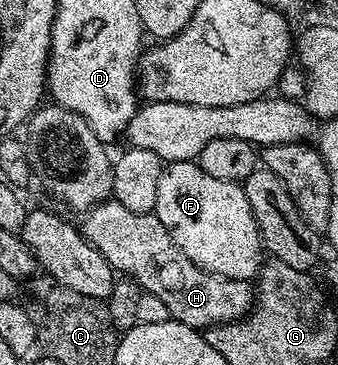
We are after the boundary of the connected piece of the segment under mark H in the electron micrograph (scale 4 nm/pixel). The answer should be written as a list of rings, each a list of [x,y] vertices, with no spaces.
[[[114,199],[100,201],[82,214],[81,232],[110,263],[116,274],[132,277],[144,294],[161,299],[174,320],[203,331],[212,325],[239,321],[255,307],[256,286],[251,281],[229,279],[197,267],[173,243],[166,227],[154,213],[129,211]]]

